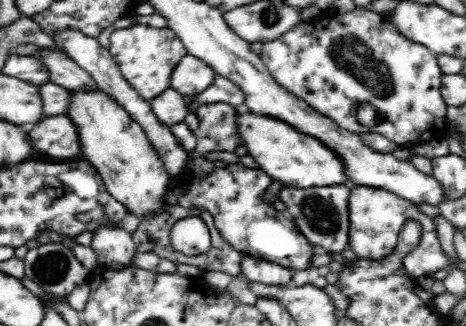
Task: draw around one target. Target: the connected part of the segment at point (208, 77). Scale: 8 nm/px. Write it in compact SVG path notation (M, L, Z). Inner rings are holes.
M187 55L180 60L171 75L171 89L183 96L197 96L211 87L217 77L214 67L201 59Z

